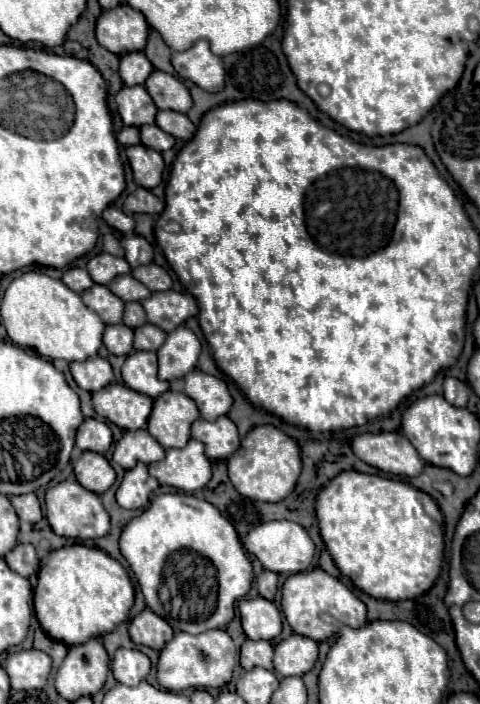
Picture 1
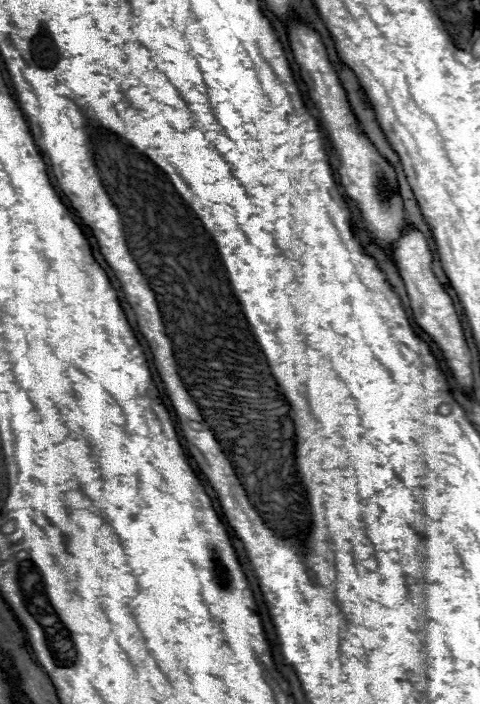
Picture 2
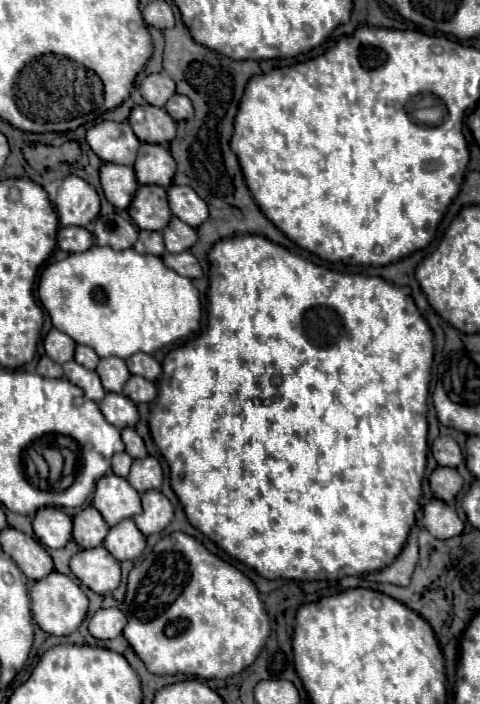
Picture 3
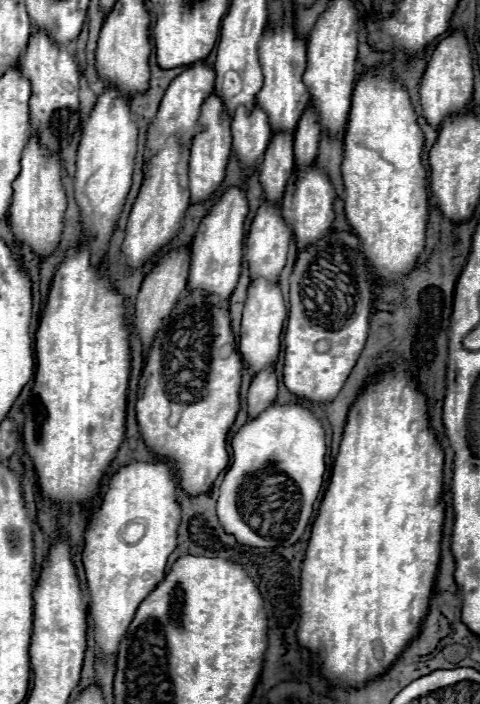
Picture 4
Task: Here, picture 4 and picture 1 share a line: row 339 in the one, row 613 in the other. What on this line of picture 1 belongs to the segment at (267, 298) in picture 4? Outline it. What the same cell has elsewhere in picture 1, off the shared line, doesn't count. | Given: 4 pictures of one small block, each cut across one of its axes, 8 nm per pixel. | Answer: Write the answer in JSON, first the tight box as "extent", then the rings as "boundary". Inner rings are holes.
{"extent":[238,596,282,640],"boundary":[[[258,596],[252,600],[240,600],[238,610],[248,638],[272,640],[282,632],[282,616],[274,602]]]}

